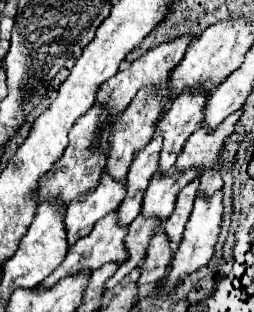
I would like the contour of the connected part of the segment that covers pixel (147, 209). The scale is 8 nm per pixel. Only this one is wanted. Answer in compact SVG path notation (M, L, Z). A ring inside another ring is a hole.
M183 172L183 174L165 174L165 176L153 176L149 182L149 188L143 196L141 214L143 216L155 216L159 218L159 230L163 228L165 220L171 216L175 208L177 194L181 188L185 188L193 178L197 178L199 172Z

